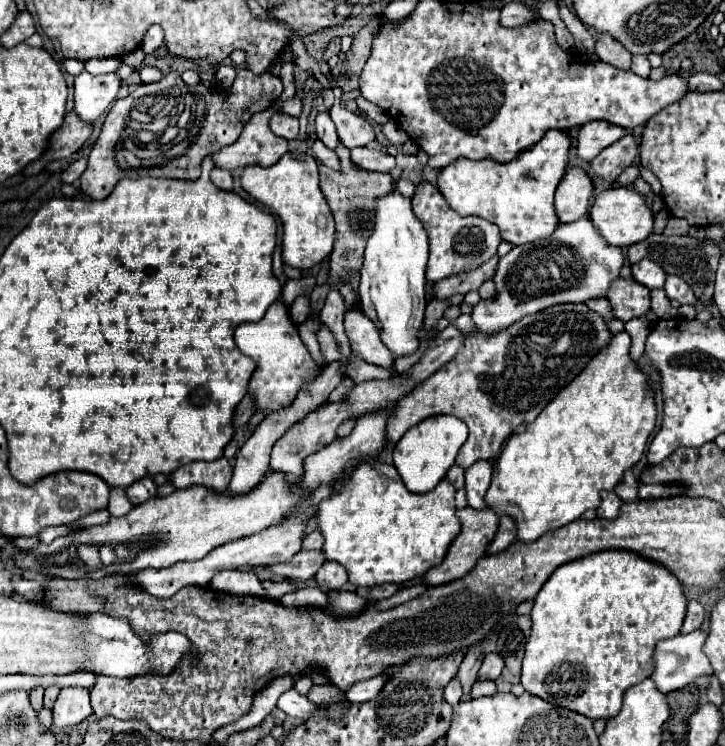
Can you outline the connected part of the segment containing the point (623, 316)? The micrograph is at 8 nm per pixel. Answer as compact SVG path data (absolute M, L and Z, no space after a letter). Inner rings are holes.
M625 278L613 280L605 298L611 304L613 318L621 322L643 316L651 308L649 290L635 280L625 280Z

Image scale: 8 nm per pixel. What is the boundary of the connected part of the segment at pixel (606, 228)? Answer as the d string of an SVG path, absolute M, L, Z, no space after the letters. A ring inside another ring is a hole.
M627 186L601 192L595 198L595 204L591 208L589 218L593 220L597 230L607 238L607 242L611 246L625 248L625 246L631 246L635 242L641 242L653 234L653 212L651 212L651 208L647 206L647 202L641 194L637 194L633 188L627 188Z

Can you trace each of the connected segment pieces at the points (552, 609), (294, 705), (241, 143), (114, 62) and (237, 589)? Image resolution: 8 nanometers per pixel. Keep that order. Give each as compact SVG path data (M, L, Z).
M605 550L559 566L535 596L531 636L525 646L521 684L527 692L591 720L613 718L621 710L623 692L653 672L655 644L679 634L687 610L681 584L669 570L627 550Z
M291 688L279 696L277 708L281 708L287 716L293 716L297 720L309 720L313 716L313 712L319 712L319 706L309 702L295 688Z
M273 108L253 114L253 118L245 124L245 130L237 138L235 144L213 152L213 160L217 168L235 170L245 168L249 164L271 166L275 164L287 150L289 142L281 136L275 136L269 128L269 118L275 114Z
M91 58L85 62L85 70L117 70L119 58Z
M237 570L237 572L219 572L213 576L213 580L209 582L209 586L213 590L219 592L229 592L229 594L253 594L259 598L269 598L267 590L263 588L261 580L245 570Z

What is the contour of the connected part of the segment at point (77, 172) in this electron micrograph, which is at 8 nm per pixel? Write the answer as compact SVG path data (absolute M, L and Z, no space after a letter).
M81 158L81 160L75 160L63 174L61 174L61 180L65 182L65 184L71 184L71 182L75 182L81 174L83 174L83 170L85 170L85 164L87 164L87 158Z

